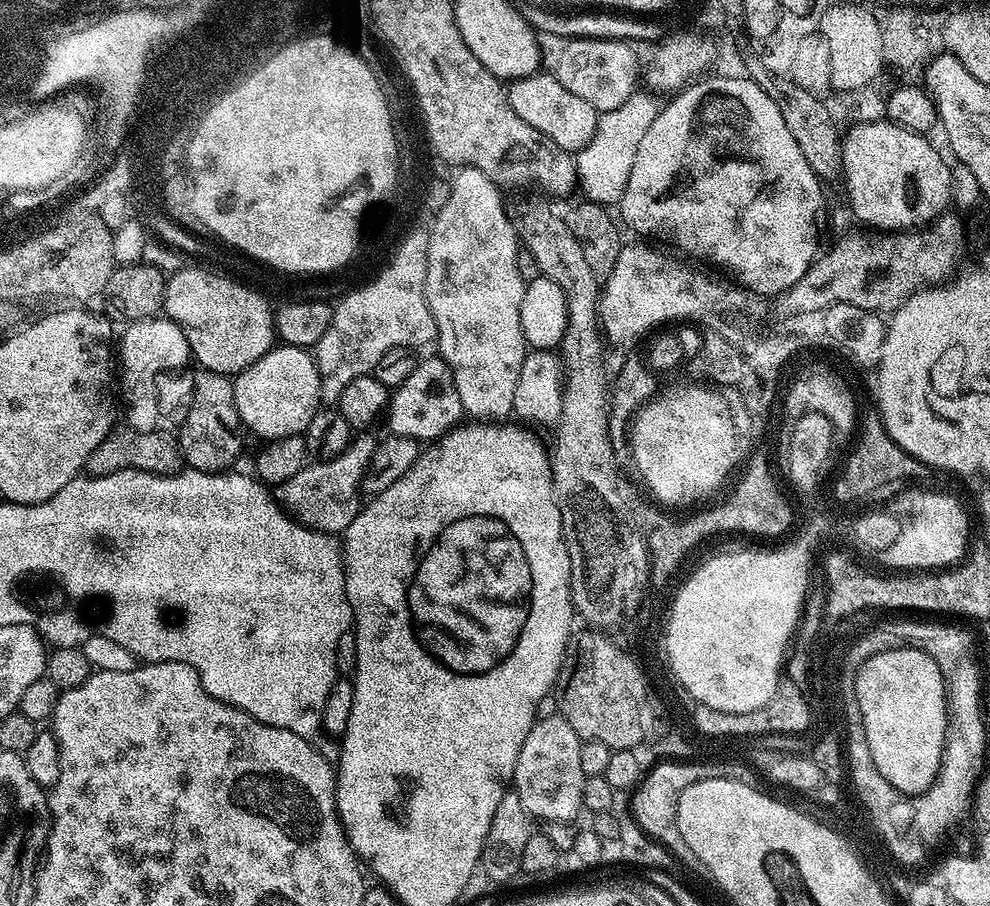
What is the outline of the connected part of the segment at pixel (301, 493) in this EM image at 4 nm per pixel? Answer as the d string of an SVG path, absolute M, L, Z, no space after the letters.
M353 439L348 449L329 460L318 460L305 464L294 478L279 485L278 499L289 516L319 532L343 534L354 522L362 507L362 485L364 471L372 457L373 441Z

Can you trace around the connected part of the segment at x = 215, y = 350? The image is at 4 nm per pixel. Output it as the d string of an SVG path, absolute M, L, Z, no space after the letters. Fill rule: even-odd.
M184 266L179 272L171 273L164 285L162 312L184 331L191 359L197 360L203 371L221 372L222 375L231 377L258 362L258 358L265 356L277 343L277 339L272 337L272 329L276 327L274 312L264 309L264 304L259 304L256 298L238 296L238 288L224 285L219 274L207 270L209 269L204 266Z

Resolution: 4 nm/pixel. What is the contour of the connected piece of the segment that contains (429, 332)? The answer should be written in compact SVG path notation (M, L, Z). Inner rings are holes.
M412 235L396 246L392 268L382 276L375 273L369 284L344 296L332 310L332 321L314 349L316 369L320 375L320 399L339 401L342 390L354 378L369 375L377 366L378 358L392 348L417 350L436 339L434 318L426 302L426 262L430 244L423 236Z

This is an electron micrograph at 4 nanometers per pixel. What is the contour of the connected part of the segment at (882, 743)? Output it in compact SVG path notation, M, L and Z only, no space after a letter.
M888 649L874 658L874 663L864 669L857 684L858 705L862 718L859 723L866 734L872 765L881 772L890 786L907 796L916 796L927 791L937 781L940 759L945 748L945 733L949 729L947 720L948 701L943 676L934 658L920 649Z

